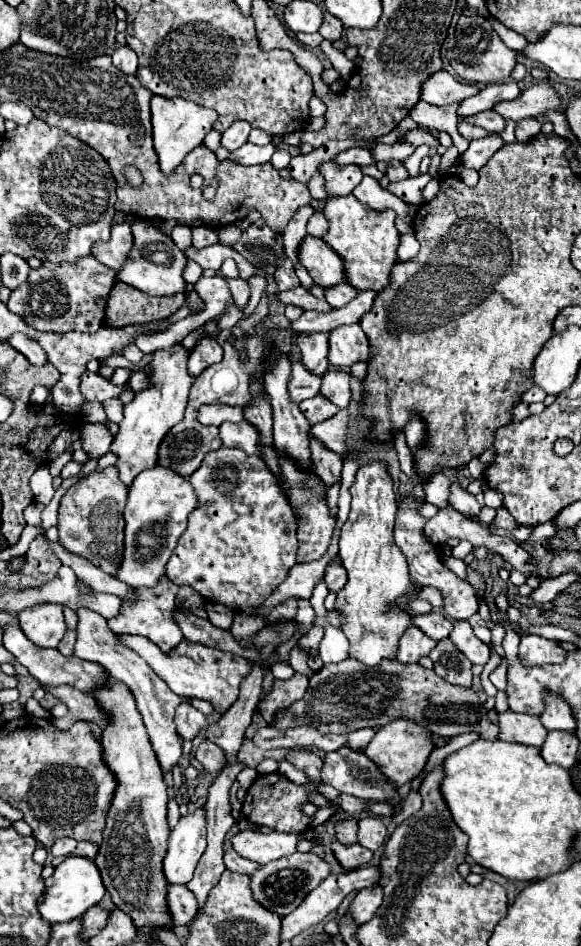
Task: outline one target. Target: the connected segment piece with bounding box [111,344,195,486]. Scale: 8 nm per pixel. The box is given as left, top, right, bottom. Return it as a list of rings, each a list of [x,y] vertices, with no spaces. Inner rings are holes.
[[[173,344],[169,348],[159,348],[151,352],[151,372],[147,374],[149,386],[145,390],[135,392],[135,398],[123,406],[125,418],[119,424],[119,434],[111,444],[111,452],[119,456],[115,466],[119,468],[121,482],[125,482],[127,486],[139,472],[155,468],[159,442],[163,440],[167,430],[175,426],[175,422],[183,420],[183,412],[189,402],[189,390],[195,382],[195,376],[187,374],[187,358],[189,350],[183,344]]]

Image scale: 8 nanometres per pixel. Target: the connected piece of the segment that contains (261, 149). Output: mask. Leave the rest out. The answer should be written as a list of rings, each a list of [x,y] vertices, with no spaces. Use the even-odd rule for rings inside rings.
[[[243,144],[241,148],[237,148],[235,152],[231,152],[231,160],[233,162],[239,162],[243,166],[253,166],[253,164],[265,164],[271,160],[275,152],[275,146],[273,144],[267,144],[267,146],[257,146],[257,144]]]

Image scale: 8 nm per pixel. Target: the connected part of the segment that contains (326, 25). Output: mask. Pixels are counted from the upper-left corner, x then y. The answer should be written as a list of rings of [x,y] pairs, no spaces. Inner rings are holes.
[[[325,12],[325,18],[323,18],[323,26],[319,28],[319,34],[327,40],[337,40],[337,38],[343,38],[343,24],[333,16],[333,14],[327,14]]]

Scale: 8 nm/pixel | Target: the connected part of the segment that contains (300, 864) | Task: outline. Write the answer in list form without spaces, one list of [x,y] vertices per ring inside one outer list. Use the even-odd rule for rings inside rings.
[[[297,852],[261,866],[251,878],[251,888],[255,898],[263,906],[267,906],[269,910],[275,910],[279,916],[287,916],[303,902],[303,898],[313,888],[317,888],[329,876],[329,872],[331,872],[331,866],[321,856],[313,852]]]

